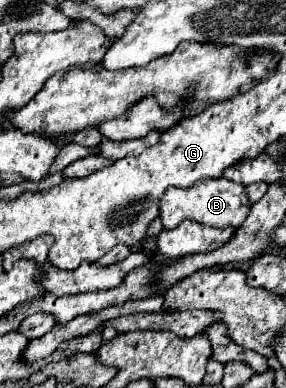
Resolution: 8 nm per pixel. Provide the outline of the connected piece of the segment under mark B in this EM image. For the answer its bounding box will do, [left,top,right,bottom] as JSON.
[159,178,251,230]

